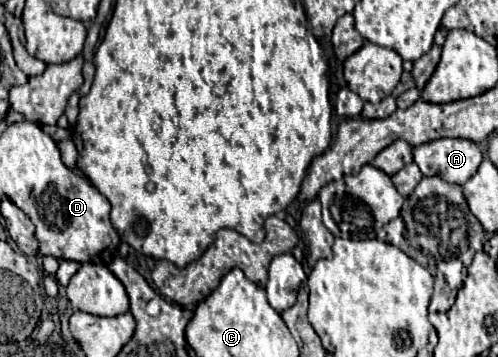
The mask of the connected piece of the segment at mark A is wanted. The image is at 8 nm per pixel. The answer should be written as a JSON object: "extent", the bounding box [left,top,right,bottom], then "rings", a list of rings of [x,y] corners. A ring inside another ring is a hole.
{"extent":[414,139,482,185],"rings":[[[436,139],[414,147],[414,163],[424,175],[436,175],[448,183],[464,185],[478,171],[478,165],[482,163],[482,153],[478,145],[468,139]]]}

